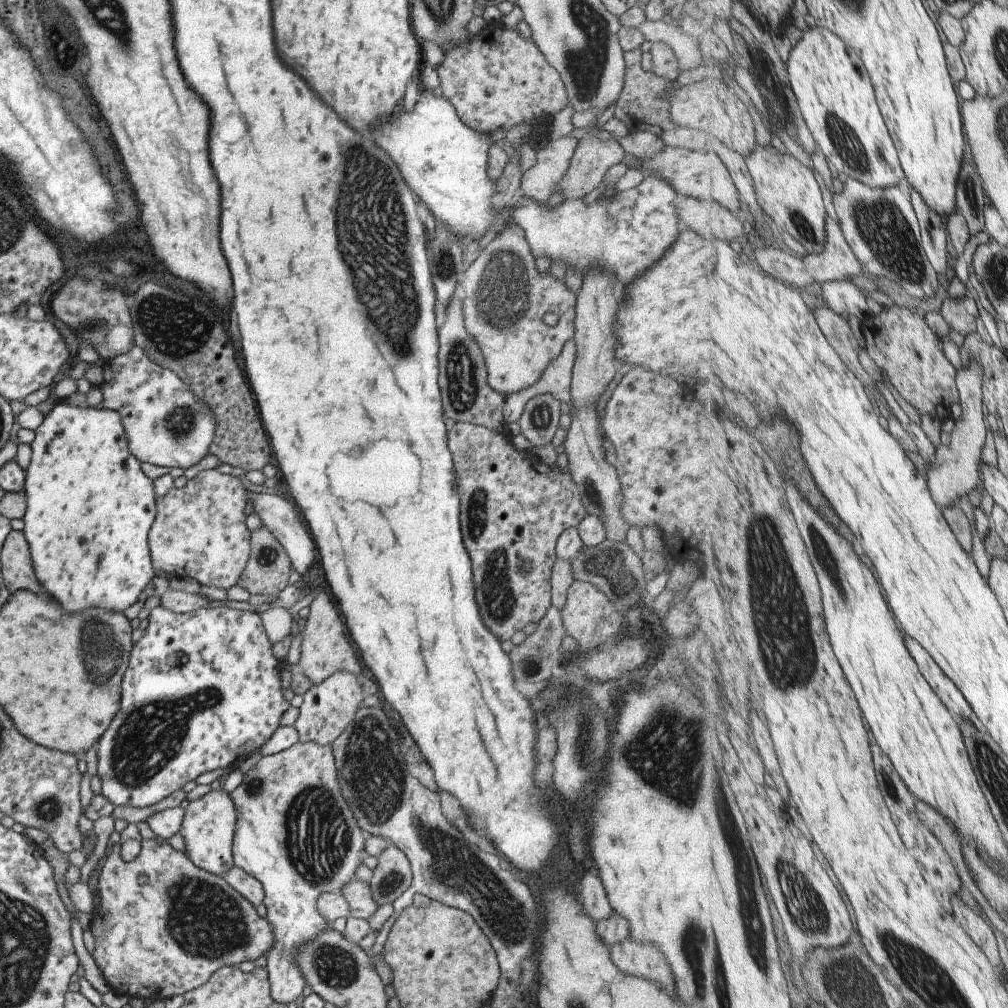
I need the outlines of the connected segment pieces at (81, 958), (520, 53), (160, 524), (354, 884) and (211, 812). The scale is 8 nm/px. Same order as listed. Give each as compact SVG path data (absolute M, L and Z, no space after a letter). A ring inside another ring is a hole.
M71 916L71 932L72 941L74 942L74 949L76 950L76 956L78 961L85 970L84 977L92 985L92 987L102 996L108 993L112 988L107 984L105 978L100 972L100 968L96 966L95 960L92 955L87 951L83 942L83 930L78 920Z
M498 22L487 23L484 30L469 40L466 44L445 54L445 60L436 72L440 80L440 94L454 106L458 116L466 126L476 132L490 134L495 130L510 130L517 125L530 126L530 143L540 147L543 141L548 141L551 121L569 105L568 95L560 74L548 64L544 55L532 39L524 38L516 29L508 30Z
M210 469L199 472L194 478L188 479L182 488L172 487L164 496L156 498L156 516L148 534L148 546L150 547L152 566L154 566L156 574L164 572L165 574L170 574L171 578L194 578L200 586L212 586L212 588L224 588L224 590L227 590L238 584L238 580L240 580L240 576L242 576L242 572L244 572L244 568L248 564L248 559L250 558L250 538L251 532L248 530L248 526L246 526L245 484L242 484L233 475L223 474L218 472L218 470Z
M356 877L340 890L340 894L346 898L350 906L350 917L367 920L368 917L372 918L378 910L378 904L372 898L369 884Z
M223 789L211 790L203 797L189 802L179 833L186 844L186 856L194 862L194 866L221 877L230 870L230 866L235 866L233 840L237 818L234 801Z

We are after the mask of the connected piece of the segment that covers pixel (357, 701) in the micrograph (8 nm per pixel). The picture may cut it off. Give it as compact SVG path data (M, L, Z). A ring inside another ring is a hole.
M336 672L322 684L311 686L303 695L299 716L293 724L298 731L299 740L303 743L316 742L320 746L330 745L352 722L362 705L363 697L363 688L359 678L350 672Z

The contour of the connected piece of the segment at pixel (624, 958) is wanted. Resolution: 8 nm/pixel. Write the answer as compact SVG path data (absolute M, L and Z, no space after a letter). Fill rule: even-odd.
M626 938L622 944L616 944L612 948L612 962L626 974L658 982L660 988L668 994L670 990L674 990L670 966L666 958L662 958L662 954L658 954L658 950L654 950L652 946L636 944Z

